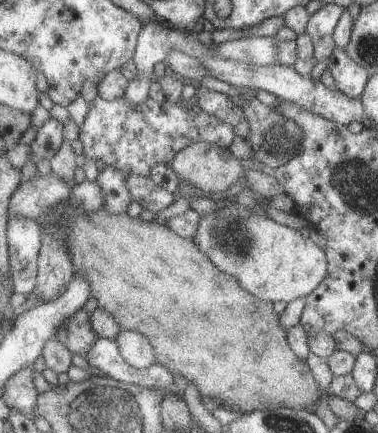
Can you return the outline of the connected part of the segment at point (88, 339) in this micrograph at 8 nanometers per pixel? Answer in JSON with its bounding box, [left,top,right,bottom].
[54,308,100,359]

